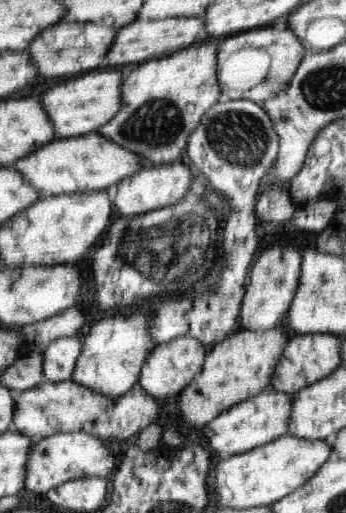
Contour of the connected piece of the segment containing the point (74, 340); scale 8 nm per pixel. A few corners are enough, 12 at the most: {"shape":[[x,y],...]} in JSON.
{"shape":[[51,341],[42,354],[45,382],[73,378],[82,342]]}

